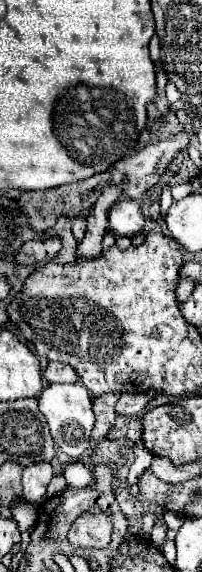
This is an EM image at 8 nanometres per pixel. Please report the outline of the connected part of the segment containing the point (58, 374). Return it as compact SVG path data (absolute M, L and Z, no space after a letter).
M48 362L46 370L44 370L44 380L48 384L58 384L58 382L76 382L78 374L74 372L72 366L64 364L64 362Z

